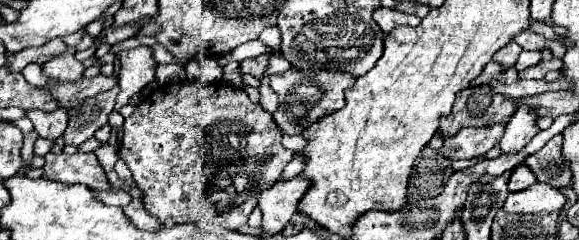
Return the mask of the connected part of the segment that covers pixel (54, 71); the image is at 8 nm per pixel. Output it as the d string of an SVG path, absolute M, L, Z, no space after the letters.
M75 48L67 50L67 54L61 54L59 58L53 58L43 64L43 74L55 84L55 82L75 82L83 78L83 64L75 60Z

